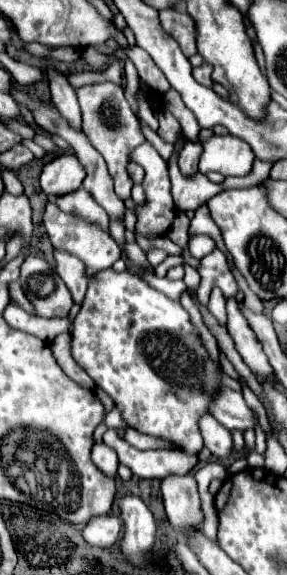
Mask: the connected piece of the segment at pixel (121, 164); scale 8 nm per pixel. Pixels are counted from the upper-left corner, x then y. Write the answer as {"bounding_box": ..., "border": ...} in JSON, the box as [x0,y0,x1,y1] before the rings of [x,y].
{"bounding_box":[76,81,144,199],"border":[[[110,81],[92,83],[92,85],[84,85],[84,87],[76,89],[76,97],[78,97],[80,113],[82,113],[82,131],[88,133],[92,145],[102,153],[102,157],[108,165],[108,171],[114,179],[116,195],[122,199],[128,199],[130,189],[132,189],[132,179],[126,173],[128,155],[136,145],[140,145],[144,141],[144,135],[140,131],[140,121],[136,119],[128,101],[124,99],[124,89]]]}

